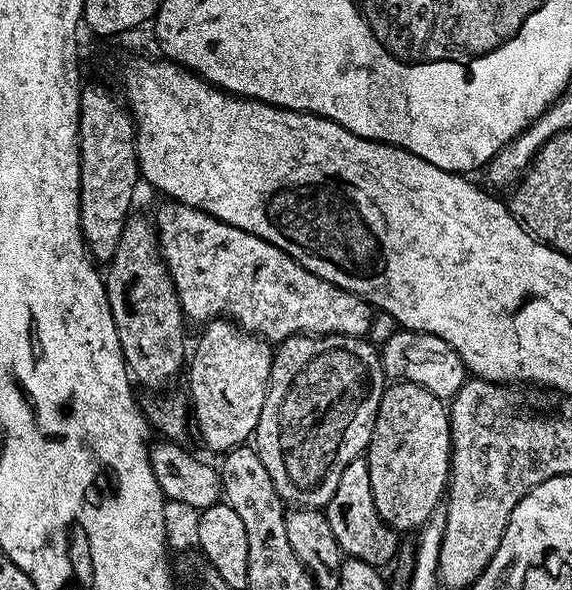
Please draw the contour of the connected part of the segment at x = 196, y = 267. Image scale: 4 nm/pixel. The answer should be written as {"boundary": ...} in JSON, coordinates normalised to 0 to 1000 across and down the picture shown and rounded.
{"boundary":[[[281,342],[274,353],[274,373],[271,385],[274,390],[274,410],[281,424],[281,439],[288,442],[288,451],[295,458],[295,469],[302,475],[302,488],[309,495],[309,503],[316,514],[316,525],[332,544],[351,542],[364,546],[381,539],[399,539],[414,551],[416,556],[427,556],[430,563],[441,563],[446,569],[455,569],[458,576],[472,580],[490,580],[521,566],[538,566],[542,569],[629,569],[643,571],[645,556],[650,553],[656,524],[652,517],[643,515],[631,502],[614,498],[551,464],[544,464],[530,451],[523,451],[495,424],[488,424],[474,410],[439,397],[432,390],[418,390],[369,363],[362,363],[346,353],[336,353],[325,346],[308,342]]]}

